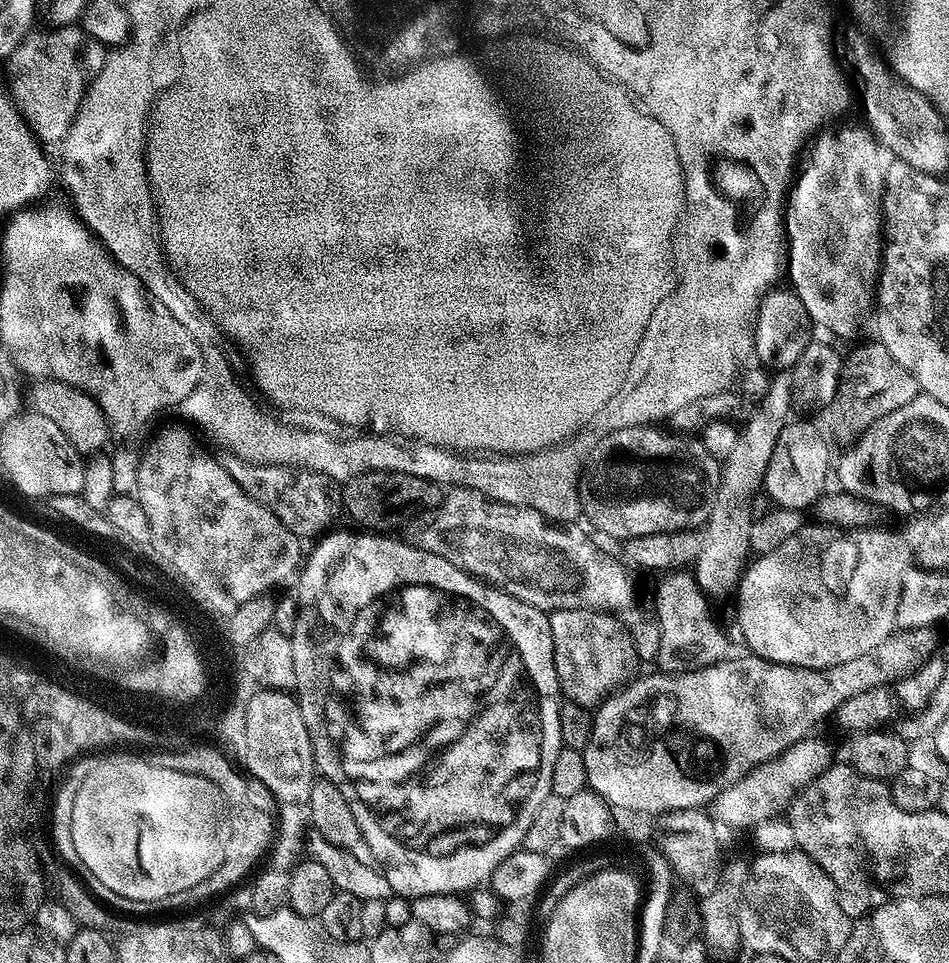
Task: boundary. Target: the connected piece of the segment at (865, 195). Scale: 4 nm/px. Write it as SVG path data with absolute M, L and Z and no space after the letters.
M844 124L841 128L828 126L823 129L811 141L807 149L808 157L804 160L804 165L795 173L790 187L786 193L786 203L784 206L784 234L786 237L786 276L789 276L790 287L801 299L802 305L806 308L811 323L818 329L825 328L828 332L833 332L836 336L848 340L851 336L856 336L860 332L860 327L864 324L864 319L869 319L874 308L874 297L876 295L876 285L880 278L880 261L882 259L882 205L884 202L884 183L886 182L886 170L893 162L893 155L887 149L881 147L879 140L872 135L867 127L855 128L852 124Z

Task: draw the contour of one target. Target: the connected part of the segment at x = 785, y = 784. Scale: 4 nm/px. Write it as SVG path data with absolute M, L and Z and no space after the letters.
M813 734L794 742L794 746L790 746L770 762L755 768L736 785L721 791L710 805L710 815L716 824L724 828L726 826L752 830L777 817L793 796L797 796L814 777L823 774L825 768L833 763L833 749L828 749L818 737L819 735Z

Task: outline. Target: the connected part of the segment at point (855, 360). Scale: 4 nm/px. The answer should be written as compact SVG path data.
M879 342L860 344L852 353L847 353L843 361L834 409L836 408L836 416L840 419L841 426L849 428L852 434L859 434L874 422L878 422L878 418L886 418L886 414L894 414L894 410L902 410L902 406L906 406L908 402L914 402L914 398L918 395L921 395L921 391L914 374L910 374L910 370L902 370L902 366L898 366L894 358L890 358L890 350L886 350L886 346L882 346Z

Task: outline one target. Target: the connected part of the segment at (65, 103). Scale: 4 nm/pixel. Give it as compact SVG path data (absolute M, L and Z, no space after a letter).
M76 24L48 26L45 29L45 32L29 32L18 50L6 57L6 83L16 109L36 139L45 146L59 146L78 114L90 83L89 77L84 77L84 64L80 61L86 33L83 27Z

